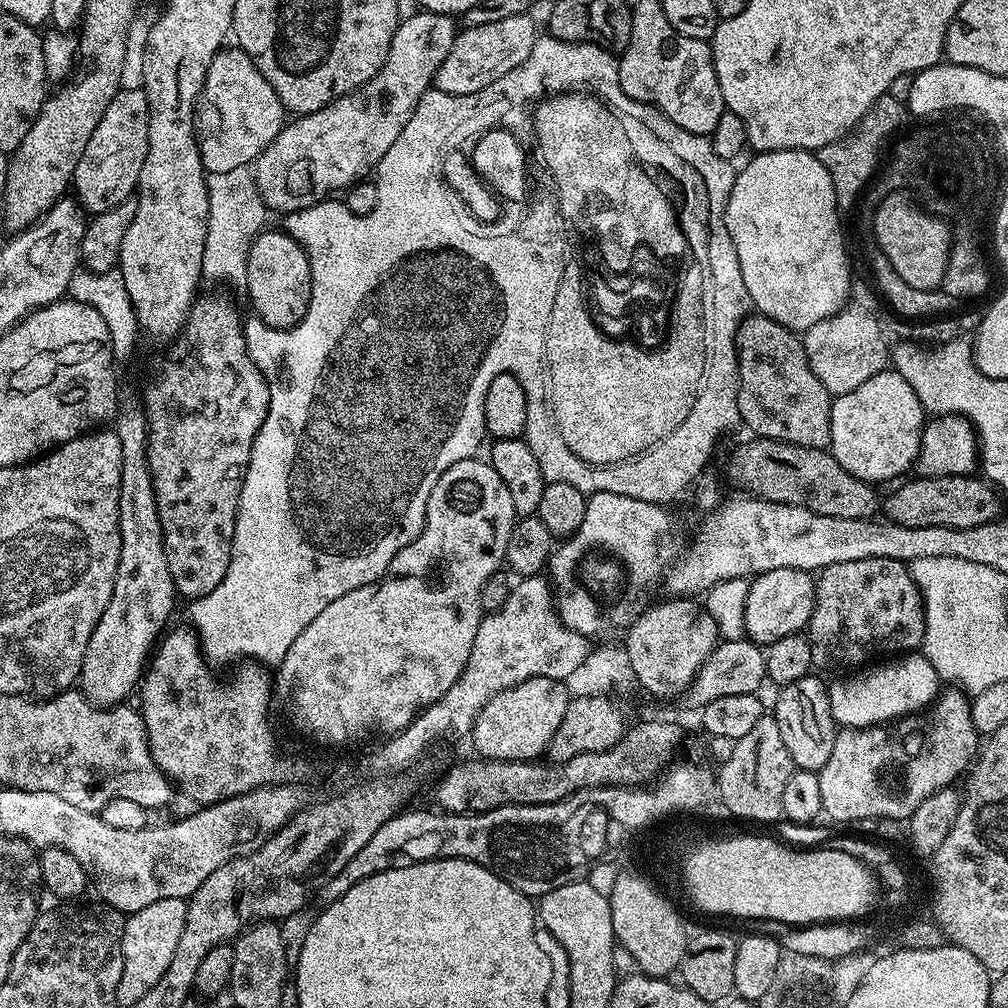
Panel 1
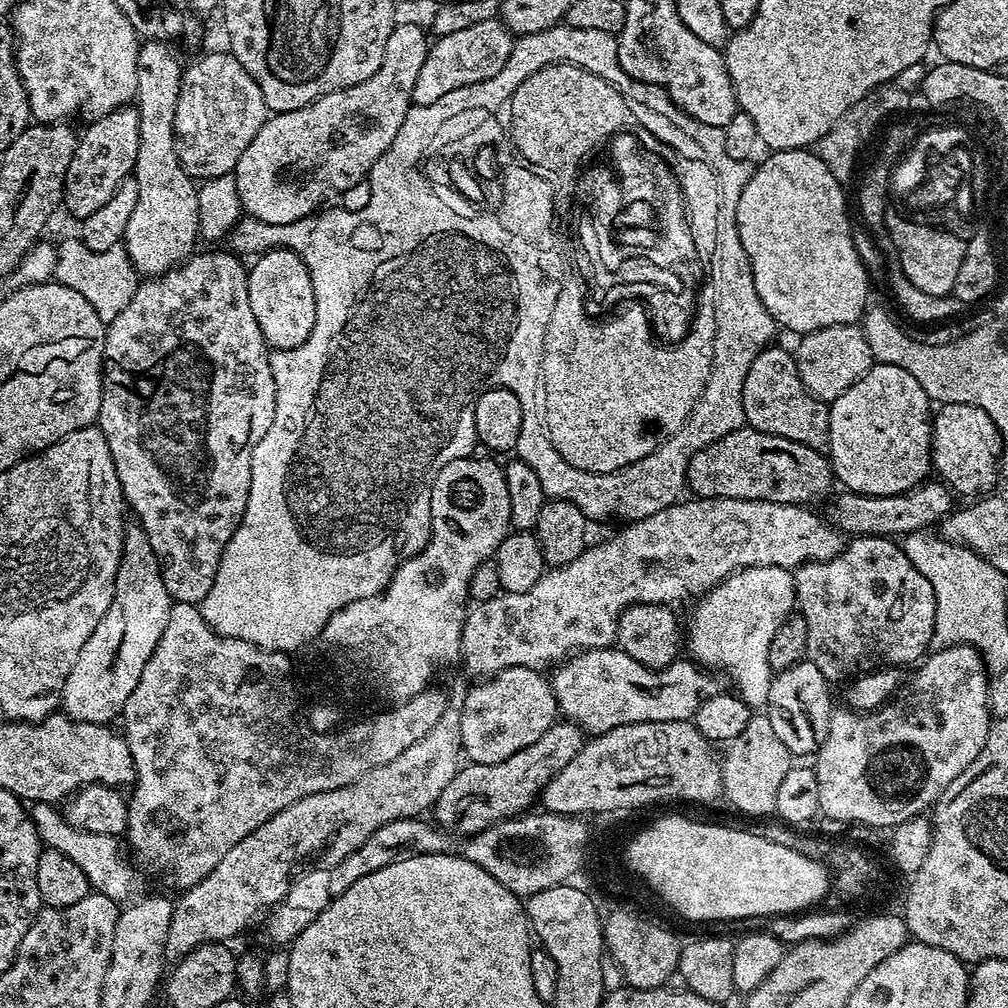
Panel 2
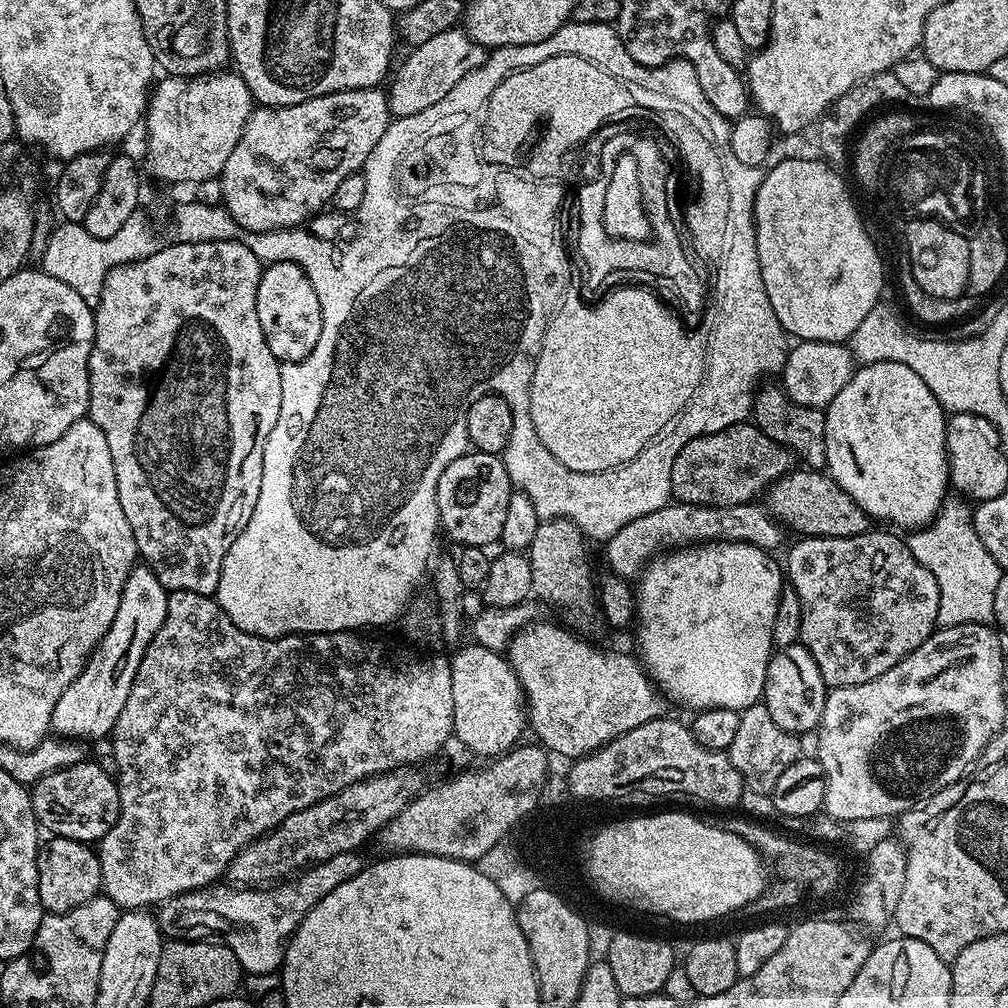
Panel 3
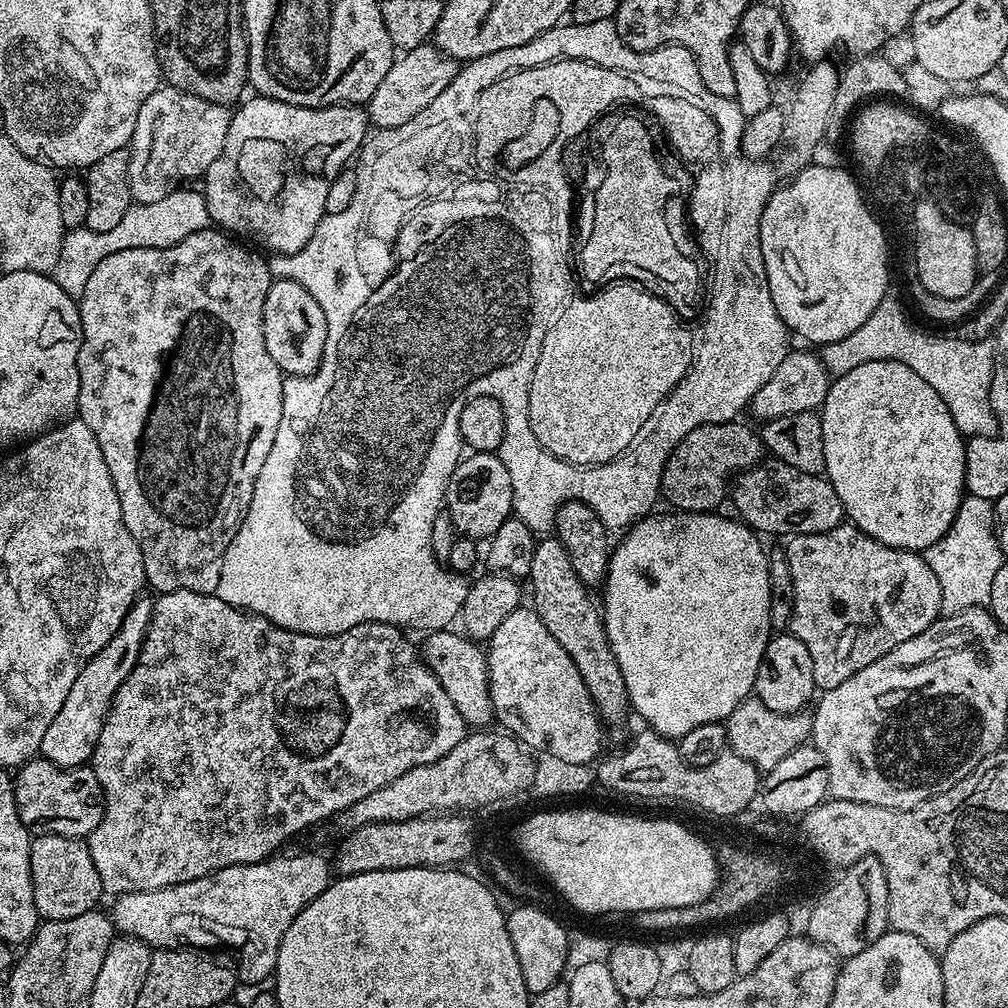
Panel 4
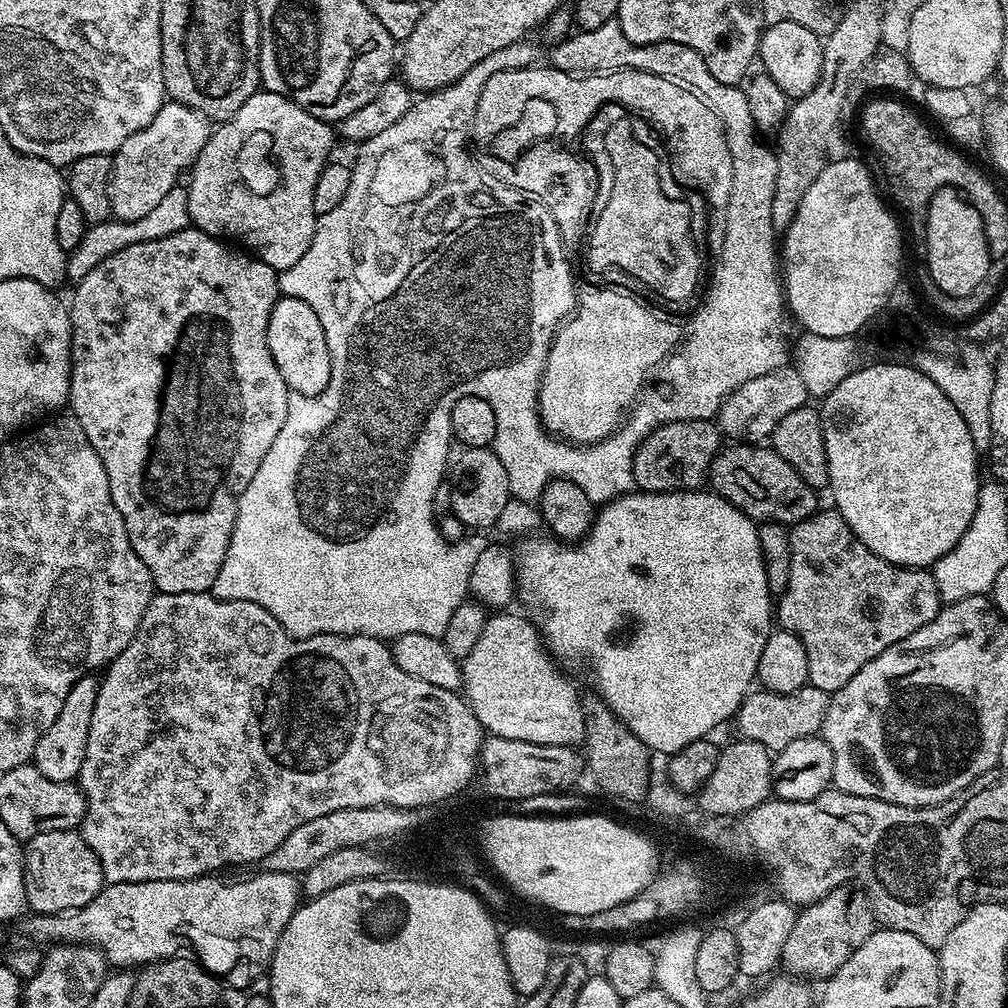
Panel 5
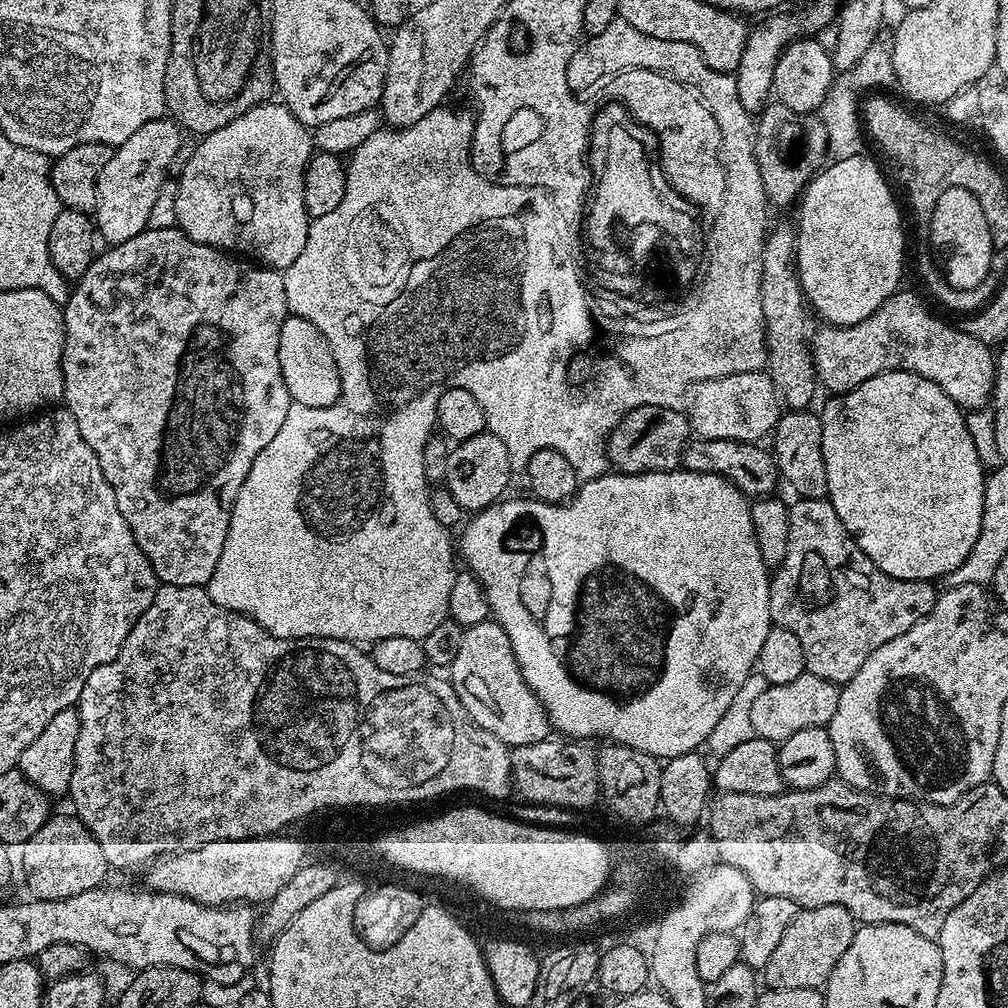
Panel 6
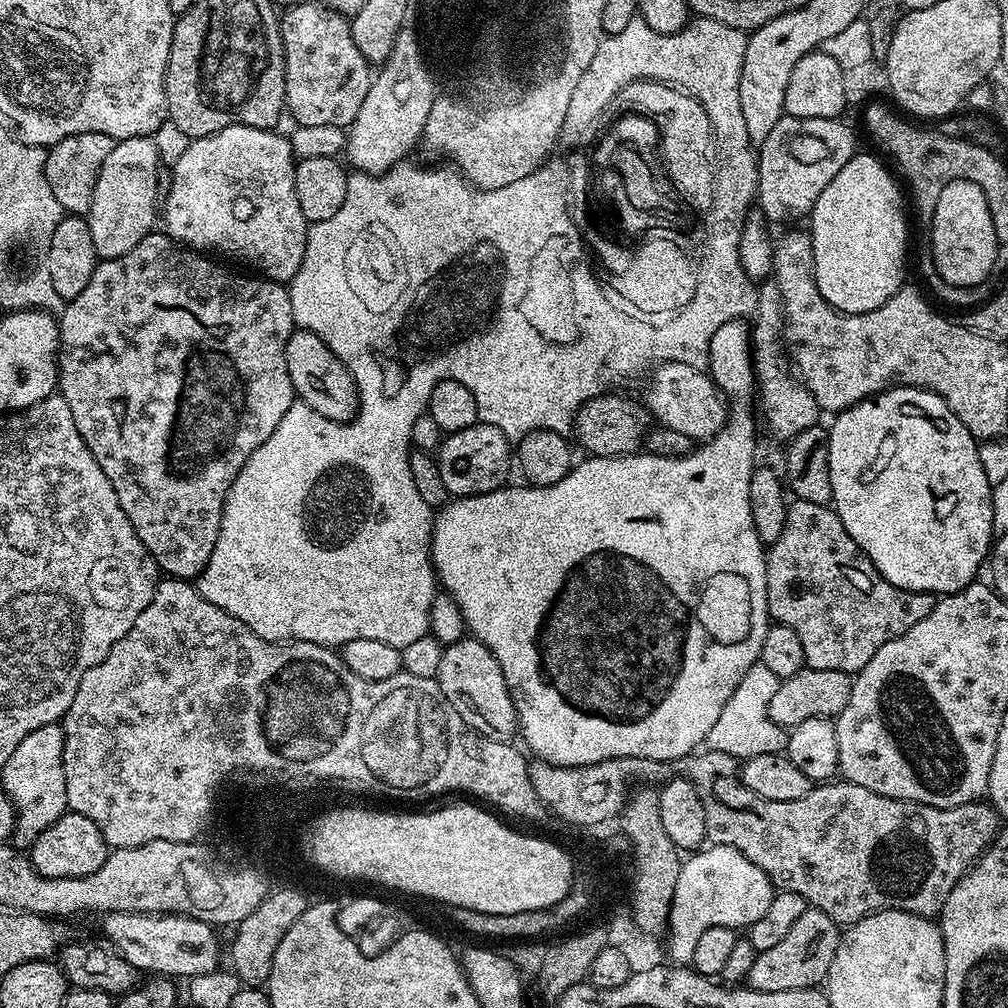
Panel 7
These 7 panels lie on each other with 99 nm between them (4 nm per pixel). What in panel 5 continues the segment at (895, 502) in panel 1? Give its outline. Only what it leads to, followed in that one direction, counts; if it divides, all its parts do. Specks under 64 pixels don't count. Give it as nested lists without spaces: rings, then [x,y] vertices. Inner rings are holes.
[[[732,442],[721,447],[714,462],[710,462],[707,483],[710,485],[711,491],[726,502],[730,502],[738,510],[742,510],[742,514],[749,516],[753,522],[791,526],[810,518],[818,511],[817,489],[802,482],[802,478],[798,478],[798,470],[794,470],[794,466],[790,466],[790,462],[786,462],[786,458],[782,458],[770,446],[761,446],[756,442]]]

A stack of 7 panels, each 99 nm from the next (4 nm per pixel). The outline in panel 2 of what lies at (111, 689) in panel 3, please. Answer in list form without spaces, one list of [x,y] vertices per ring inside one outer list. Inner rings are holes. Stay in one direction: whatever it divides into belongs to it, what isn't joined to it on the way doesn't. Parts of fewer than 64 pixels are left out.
[[[129,523],[124,530],[122,558],[118,562],[110,610],[102,614],[102,622],[94,626],[94,634],[90,634],[90,638],[86,638],[86,646],[78,650],[78,658],[74,666],[70,666],[70,674],[66,678],[66,686],[62,693],[62,711],[65,716],[78,722],[111,725],[112,719],[115,716],[117,719],[123,713],[126,698],[134,694],[134,686],[138,686],[138,678],[142,678],[142,669],[146,667],[146,662],[150,662],[150,654],[154,654],[154,646],[158,646],[162,630],[166,630],[173,603],[172,596],[166,590],[166,582],[162,578],[160,563],[154,554],[154,546],[146,536],[146,530],[141,528],[139,523]]]

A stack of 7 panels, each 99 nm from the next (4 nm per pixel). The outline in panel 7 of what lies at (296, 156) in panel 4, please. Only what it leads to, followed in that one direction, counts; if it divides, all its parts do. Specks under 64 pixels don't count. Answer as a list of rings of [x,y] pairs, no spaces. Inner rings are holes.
[[[226,126],[209,136],[197,136],[186,146],[185,153],[178,159],[176,164],[171,165],[170,175],[173,184],[170,192],[162,200],[162,228],[167,235],[171,236],[178,244],[193,249],[201,254],[211,253],[211,248],[216,252],[221,252],[224,256],[233,256],[236,260],[241,260],[244,264],[249,264],[249,269],[255,270],[265,280],[278,280],[289,282],[298,272],[302,264],[303,255],[306,253],[306,238],[308,237],[309,222],[302,214],[302,206],[298,206],[298,194],[294,190],[294,174],[296,173],[297,161],[292,154],[292,142],[287,135],[279,136],[279,131],[270,128],[255,128],[254,126]]]

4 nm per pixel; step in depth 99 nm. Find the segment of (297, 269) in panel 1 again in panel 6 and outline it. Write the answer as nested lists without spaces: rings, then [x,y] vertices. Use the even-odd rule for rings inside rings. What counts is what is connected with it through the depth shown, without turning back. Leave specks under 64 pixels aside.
[[[290,314],[286,322],[282,322],[282,334],[278,338],[278,362],[282,366],[286,390],[295,403],[325,408],[338,402],[340,397],[338,362],[322,332],[306,318]]]

